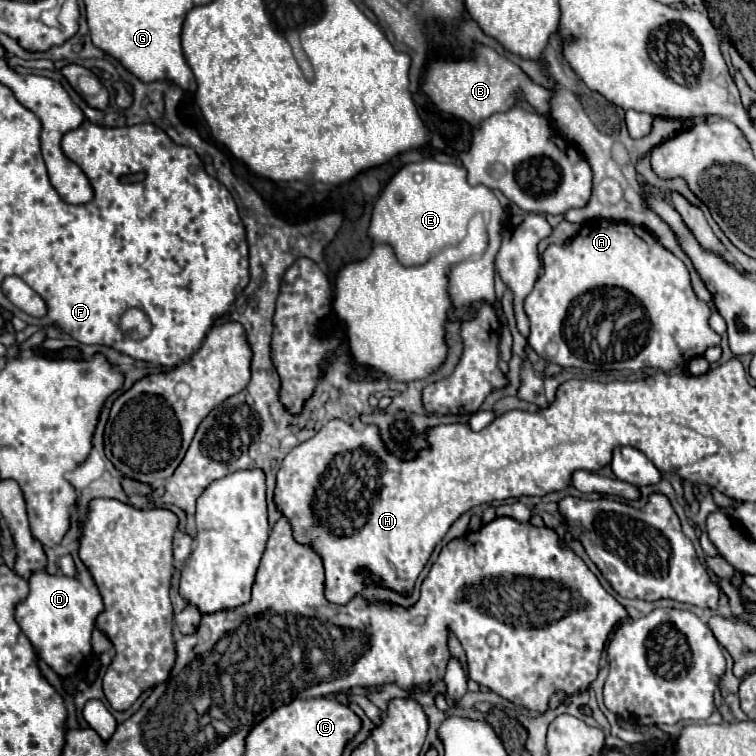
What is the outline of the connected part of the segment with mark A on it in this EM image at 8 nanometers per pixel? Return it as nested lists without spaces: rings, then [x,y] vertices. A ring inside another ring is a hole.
[[[606,219],[588,221],[580,227],[578,235],[572,241],[564,245],[548,245],[548,249],[542,255],[542,267],[544,267],[542,275],[524,303],[524,309],[530,317],[528,343],[540,357],[544,357],[546,345],[554,341],[558,345],[558,353],[550,361],[560,367],[578,367],[592,371],[594,369],[638,371],[642,367],[654,367],[662,371],[672,371],[680,365],[686,365],[690,359],[704,355],[708,347],[720,345],[720,335],[714,333],[708,325],[712,311],[692,291],[686,265],[644,227],[618,221],[612,223]],[[608,303],[612,303],[614,331],[610,345],[606,349],[600,349],[596,335],[588,335],[588,325],[592,327],[592,331],[594,329],[598,331],[598,323]]]

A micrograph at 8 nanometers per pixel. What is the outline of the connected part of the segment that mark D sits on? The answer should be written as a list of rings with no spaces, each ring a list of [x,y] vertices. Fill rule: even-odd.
[[[34,571],[28,577],[28,585],[30,593],[26,601],[16,607],[16,621],[20,629],[34,645],[38,657],[42,657],[60,677],[76,673],[93,654],[90,635],[98,613],[104,609],[98,589],[84,587],[76,577],[50,575],[46,571]]]

